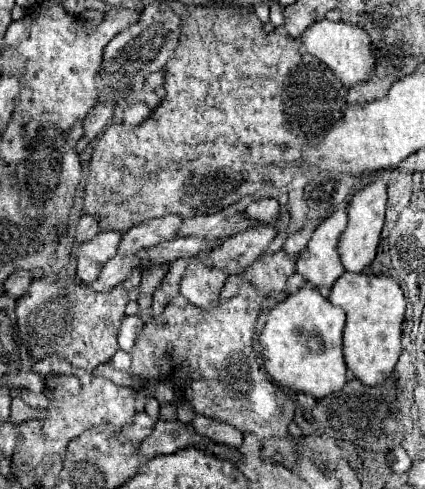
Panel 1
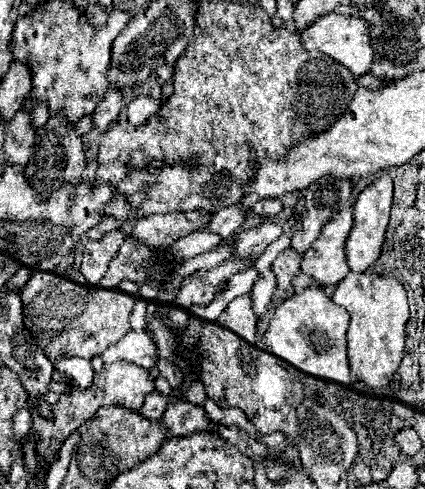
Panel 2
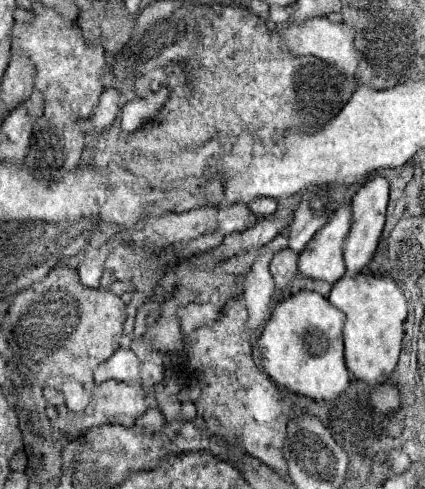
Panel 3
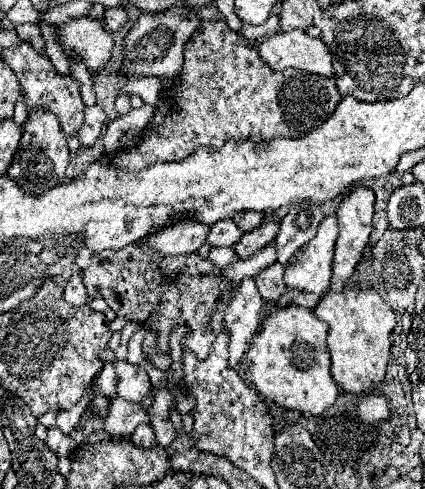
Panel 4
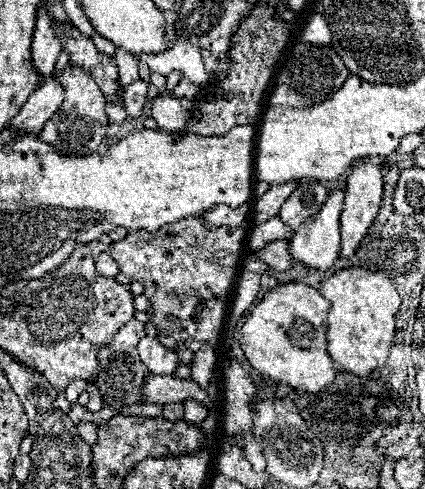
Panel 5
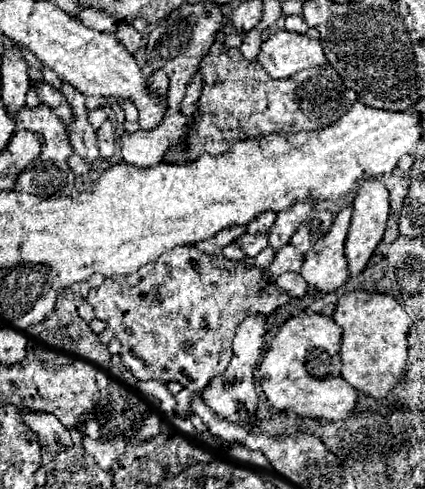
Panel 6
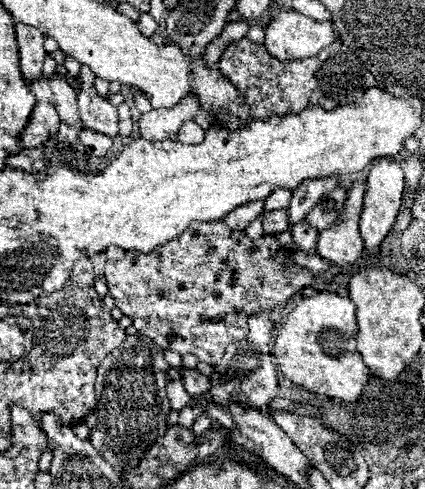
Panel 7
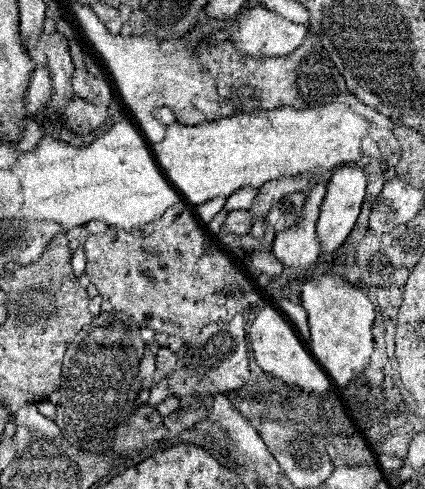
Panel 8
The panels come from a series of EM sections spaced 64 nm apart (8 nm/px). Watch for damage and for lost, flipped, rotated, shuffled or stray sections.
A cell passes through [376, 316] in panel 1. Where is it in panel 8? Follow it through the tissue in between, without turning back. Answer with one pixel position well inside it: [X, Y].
[341, 317]

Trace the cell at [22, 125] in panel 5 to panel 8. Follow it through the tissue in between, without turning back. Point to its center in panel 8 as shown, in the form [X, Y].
[40, 91]

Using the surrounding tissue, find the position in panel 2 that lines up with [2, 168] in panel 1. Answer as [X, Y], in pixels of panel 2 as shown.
[6, 168]

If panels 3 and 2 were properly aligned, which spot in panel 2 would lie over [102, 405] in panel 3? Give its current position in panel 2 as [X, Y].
[112, 387]

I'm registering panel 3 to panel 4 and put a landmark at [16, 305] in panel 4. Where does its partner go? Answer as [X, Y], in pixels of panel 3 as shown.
[30, 286]

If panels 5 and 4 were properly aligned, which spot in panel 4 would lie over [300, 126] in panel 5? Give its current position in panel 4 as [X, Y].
[294, 151]

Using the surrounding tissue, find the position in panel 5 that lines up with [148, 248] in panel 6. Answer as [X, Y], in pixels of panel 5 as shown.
[176, 211]

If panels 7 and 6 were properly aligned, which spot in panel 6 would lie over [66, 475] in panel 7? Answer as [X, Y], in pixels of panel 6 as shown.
[63, 483]

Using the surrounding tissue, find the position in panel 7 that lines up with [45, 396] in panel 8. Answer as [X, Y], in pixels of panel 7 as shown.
[80, 419]

